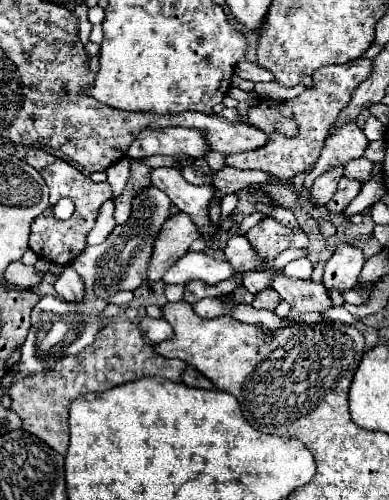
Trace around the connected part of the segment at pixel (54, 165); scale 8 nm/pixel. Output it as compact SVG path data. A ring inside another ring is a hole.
M30 148L26 154L26 162L42 174L42 178L46 180L48 190L50 190L50 206L32 222L30 250L34 250L36 256L46 258L54 264L68 264L68 262L72 262L72 258L76 258L76 254L80 254L86 248L86 236L98 218L100 206L106 200L112 200L114 194L106 182L102 182L102 184L92 182L88 176L84 176L80 170L76 170L68 162L64 162L40 148ZM60 198L70 198L74 202L74 214L64 222L54 218L54 212L52 212L52 208L56 206L56 202Z

